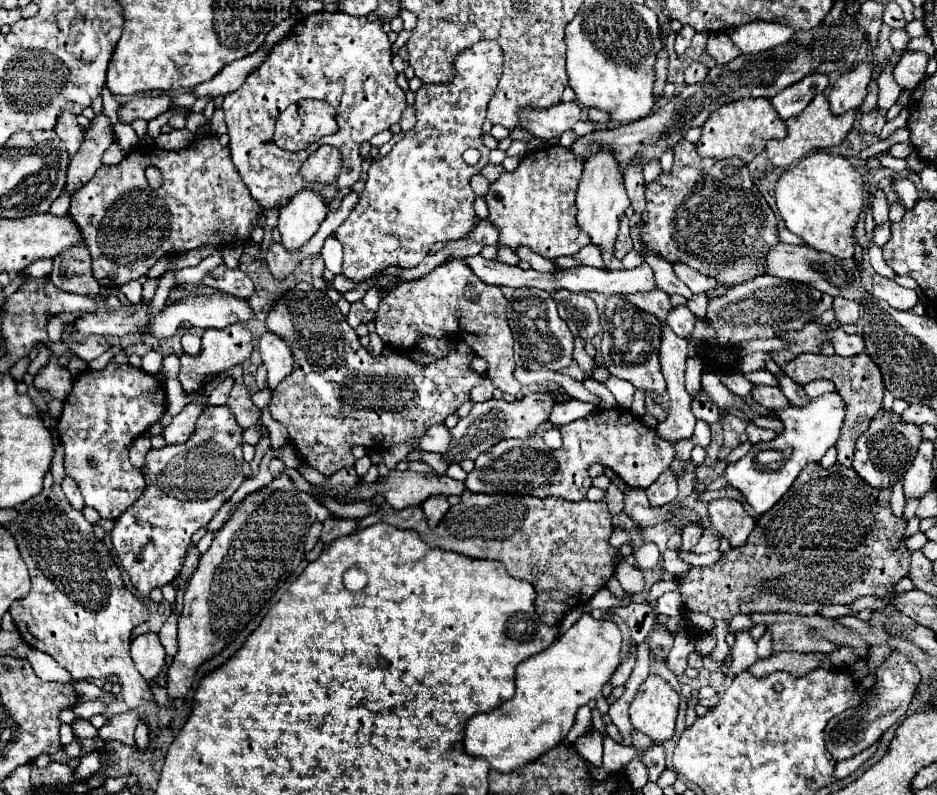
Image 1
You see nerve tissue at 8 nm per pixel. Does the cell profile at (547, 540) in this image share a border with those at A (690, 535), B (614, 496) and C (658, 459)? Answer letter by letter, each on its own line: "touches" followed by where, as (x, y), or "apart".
A: apart
B: touches (607, 507)
C: touches (526, 494)

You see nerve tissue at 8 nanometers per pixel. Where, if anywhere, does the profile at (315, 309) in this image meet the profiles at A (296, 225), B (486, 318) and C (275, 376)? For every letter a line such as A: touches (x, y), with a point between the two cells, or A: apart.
A: apart
B: touches (466, 343)
C: touches (290, 353)

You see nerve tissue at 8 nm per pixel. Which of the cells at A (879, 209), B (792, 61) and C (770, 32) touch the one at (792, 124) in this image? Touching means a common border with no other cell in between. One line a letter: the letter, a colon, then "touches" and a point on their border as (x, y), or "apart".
A: apart
B: apart
C: apart

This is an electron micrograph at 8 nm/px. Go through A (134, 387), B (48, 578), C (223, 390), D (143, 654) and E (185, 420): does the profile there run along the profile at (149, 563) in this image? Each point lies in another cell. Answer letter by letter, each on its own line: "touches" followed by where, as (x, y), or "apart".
A: touches (130, 504)
B: touches (115, 557)
C: touches (216, 405)
D: apart
E: touches (191, 433)

